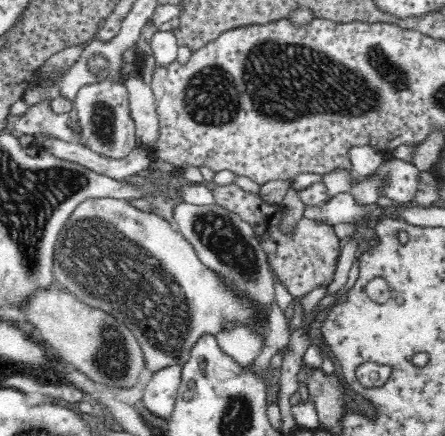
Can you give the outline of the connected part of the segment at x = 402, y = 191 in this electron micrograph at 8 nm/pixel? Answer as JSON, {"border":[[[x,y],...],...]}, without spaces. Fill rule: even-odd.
{"border":[[[392,159],[380,162],[377,169],[380,175],[388,175],[388,182],[382,188],[382,196],[397,203],[410,204],[417,185],[417,174],[420,172],[413,163]]]}

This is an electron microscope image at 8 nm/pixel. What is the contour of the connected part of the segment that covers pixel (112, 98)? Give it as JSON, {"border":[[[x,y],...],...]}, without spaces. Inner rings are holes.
{"border":[[[136,43],[126,47],[121,52],[122,72],[115,77],[108,77],[101,81],[94,81],[82,85],[75,100],[78,115],[78,125],[81,138],[86,147],[110,158],[121,159],[127,157],[136,149],[135,122],[131,117],[129,94],[126,86],[127,79],[137,72],[140,59],[137,57]]]}

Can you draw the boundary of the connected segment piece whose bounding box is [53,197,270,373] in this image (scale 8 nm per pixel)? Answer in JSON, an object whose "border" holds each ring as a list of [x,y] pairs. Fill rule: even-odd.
{"border":[[[88,197],[78,203],[78,206],[70,214],[70,218],[68,218],[66,224],[60,230],[60,234],[58,234],[58,242],[54,251],[53,274],[57,287],[73,294],[80,302],[86,304],[86,306],[105,312],[112,316],[112,318],[115,318],[120,324],[127,326],[138,339],[138,343],[146,359],[146,367],[152,373],[171,364],[186,364],[190,355],[193,354],[194,346],[197,346],[197,343],[202,337],[217,337],[220,333],[229,332],[230,330],[238,329],[238,326],[243,326],[243,328],[251,330],[257,336],[261,336],[262,341],[265,341],[266,336],[270,332],[270,325],[268,324],[269,317],[266,317],[266,313],[264,313],[262,306],[258,305],[258,301],[254,301],[254,299],[250,298],[250,295],[234,289],[234,286],[227,283],[222,275],[217,271],[211,270],[208,265],[204,265],[198,258],[198,253],[194,249],[194,246],[180,232],[176,232],[172,228],[172,224],[168,220],[165,220],[162,215],[160,216],[155,212],[151,213],[138,210],[138,208],[134,208],[130,202],[124,199],[114,197]]]}

